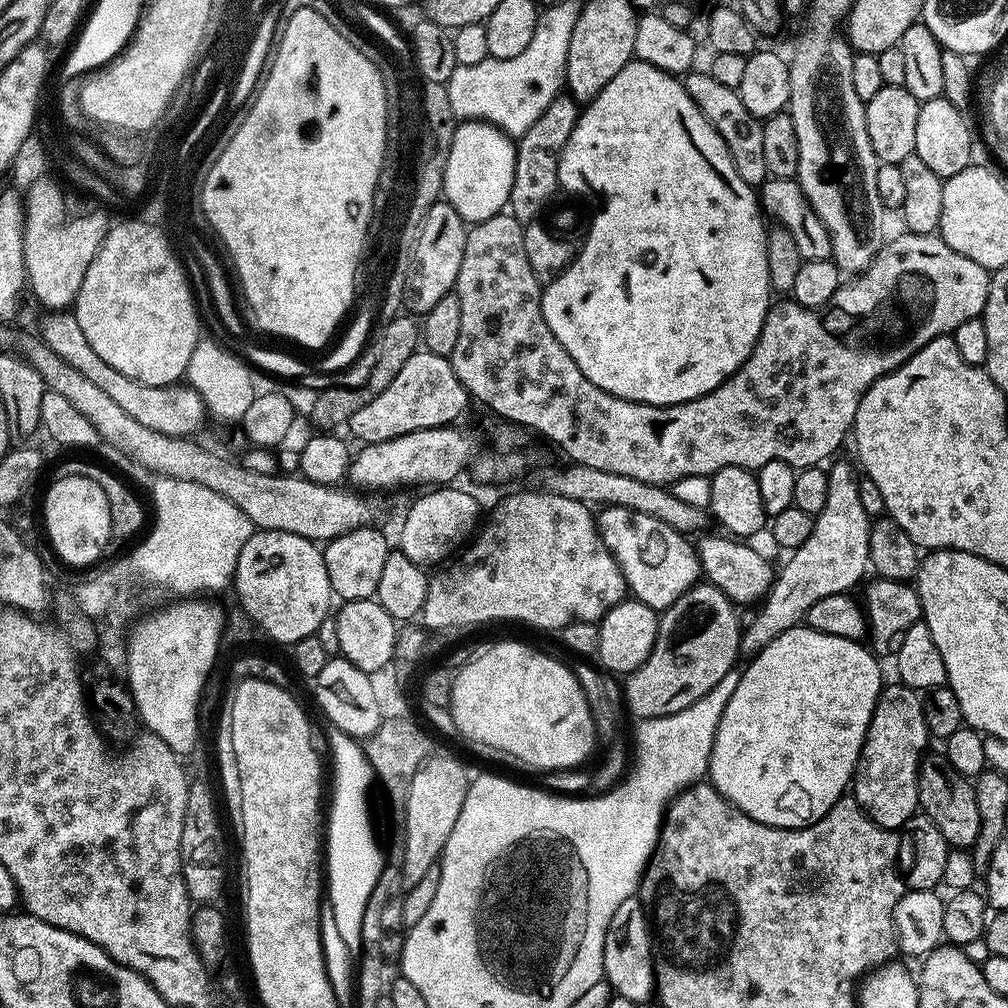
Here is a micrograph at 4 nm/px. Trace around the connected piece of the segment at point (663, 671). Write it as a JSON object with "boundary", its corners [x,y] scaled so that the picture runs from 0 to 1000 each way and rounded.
{"boundary":[[[691,577],[688,583],[681,585],[681,589],[677,589],[677,593],[673,593],[673,597],[658,604],[653,611],[655,624],[647,648],[637,661],[618,672],[617,686],[622,709],[631,710],[630,713],[636,715],[657,712],[661,708],[673,708],[673,704],[681,704],[681,700],[692,696],[692,692],[712,681],[712,677],[716,677],[716,673],[720,673],[720,669],[731,662],[730,651],[735,648],[736,615],[734,619],[730,607],[731,600],[722,595],[716,585],[701,577]]]}

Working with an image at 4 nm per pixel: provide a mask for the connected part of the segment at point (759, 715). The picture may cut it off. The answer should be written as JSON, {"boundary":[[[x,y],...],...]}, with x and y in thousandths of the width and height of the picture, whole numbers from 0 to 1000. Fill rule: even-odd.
{"boundary":[[[791,621],[780,625],[764,641],[741,656],[742,664],[734,667],[734,676],[724,688],[724,696],[720,696],[720,704],[716,704],[716,712],[712,716],[712,724],[708,728],[708,740],[702,757],[701,773],[732,804],[736,804],[744,812],[769,821],[799,821],[802,817],[812,815],[821,805],[833,795],[833,791],[842,785],[846,770],[849,769],[849,757],[859,732],[859,724],[863,720],[863,712],[867,708],[869,698],[873,694],[875,678],[873,679],[873,659],[868,655],[864,642],[851,635],[831,633],[827,629],[815,629],[801,621]]]}

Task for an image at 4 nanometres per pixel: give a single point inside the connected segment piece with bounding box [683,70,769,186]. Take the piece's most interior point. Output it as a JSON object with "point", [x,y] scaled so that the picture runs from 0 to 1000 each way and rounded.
{"point":[716,104]}

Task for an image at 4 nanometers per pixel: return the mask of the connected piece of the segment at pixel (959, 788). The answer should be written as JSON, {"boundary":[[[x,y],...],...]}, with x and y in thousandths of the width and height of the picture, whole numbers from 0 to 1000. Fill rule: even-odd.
{"boundary":[[[937,748],[918,749],[911,764],[912,805],[921,811],[938,831],[944,841],[963,842],[971,829],[970,796],[967,795],[968,779],[943,759]]]}

